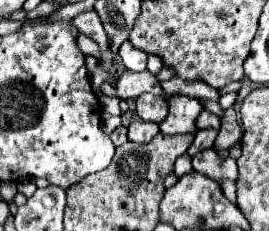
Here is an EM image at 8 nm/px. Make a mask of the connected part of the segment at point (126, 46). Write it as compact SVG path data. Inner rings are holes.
M124 41L120 45L119 56L126 69L130 69L130 71L146 71L148 55L144 51L136 49L130 41Z

